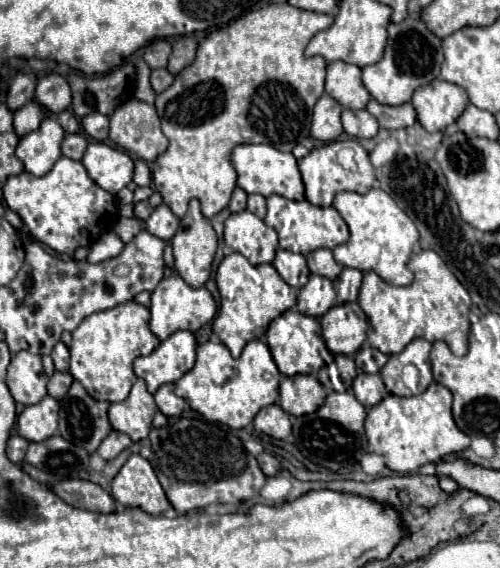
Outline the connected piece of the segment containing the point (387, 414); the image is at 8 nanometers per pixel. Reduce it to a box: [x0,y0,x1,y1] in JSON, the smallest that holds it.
[365,383,469,473]

